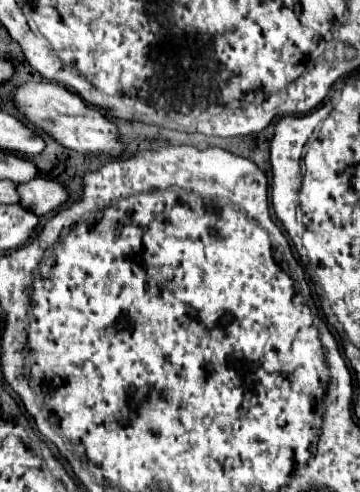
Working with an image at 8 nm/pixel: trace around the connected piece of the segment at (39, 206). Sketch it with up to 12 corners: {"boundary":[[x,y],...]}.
{"boundary":[[47,178],[17,184],[19,204],[37,216],[67,200],[67,188]]}

